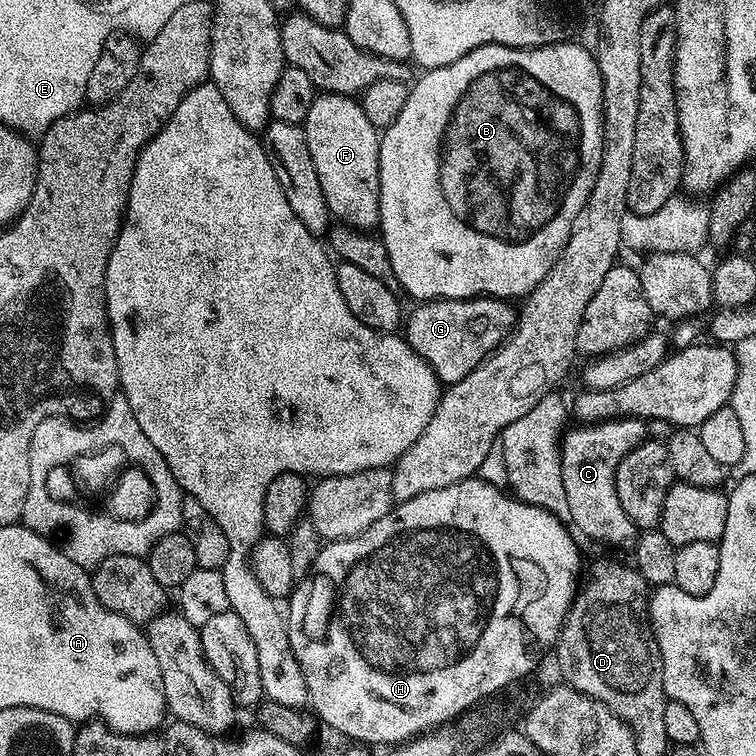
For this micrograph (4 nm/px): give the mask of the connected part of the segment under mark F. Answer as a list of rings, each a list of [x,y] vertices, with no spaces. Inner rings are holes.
[[[320,92],[310,106],[310,114],[306,114],[302,127],[306,134],[306,146],[310,146],[310,158],[314,158],[314,170],[318,170],[318,182],[322,182],[322,194],[326,198],[329,213],[349,228],[375,229],[380,223],[381,133],[370,126],[366,114],[362,114],[359,99],[333,92]]]

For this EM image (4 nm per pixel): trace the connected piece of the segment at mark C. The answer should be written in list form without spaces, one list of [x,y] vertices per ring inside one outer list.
[[[622,416],[614,420],[584,422],[576,427],[580,428],[569,427],[560,441],[562,486],[566,490],[568,503],[567,519],[572,520],[571,527],[577,533],[580,531],[600,544],[631,549],[636,543],[638,530],[634,522],[626,518],[622,502],[618,502],[616,471],[618,462],[622,462],[630,450],[644,443],[649,435],[649,425],[637,417]]]

